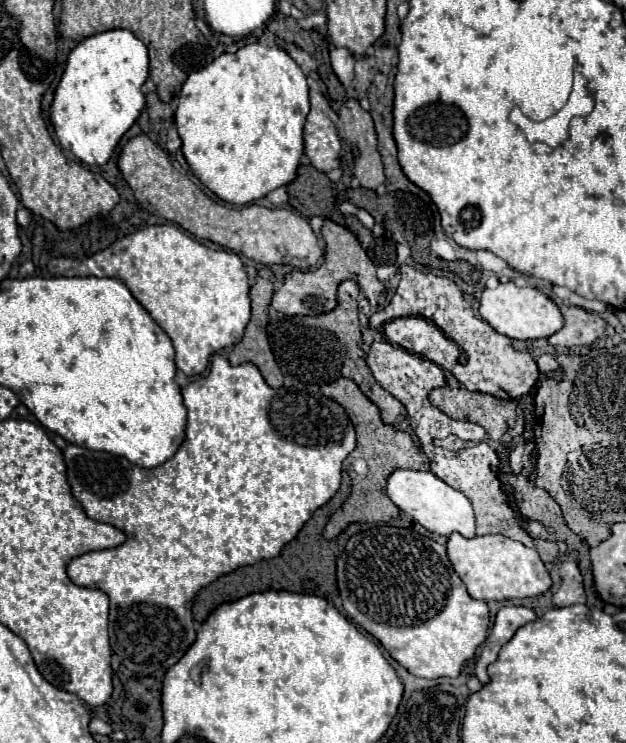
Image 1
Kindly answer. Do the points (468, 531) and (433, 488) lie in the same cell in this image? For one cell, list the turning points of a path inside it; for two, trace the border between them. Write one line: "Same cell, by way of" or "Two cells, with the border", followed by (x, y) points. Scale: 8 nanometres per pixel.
Same cell, by way of (447, 513)

